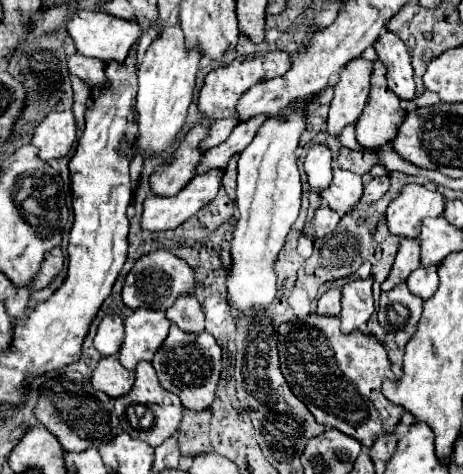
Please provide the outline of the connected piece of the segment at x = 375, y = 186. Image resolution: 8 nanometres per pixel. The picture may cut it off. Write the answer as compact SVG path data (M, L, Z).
M380 176L380 178L374 178L372 182L368 182L364 186L364 194L360 198L360 204L372 204L376 202L378 198L382 198L390 188L390 180L388 176Z

